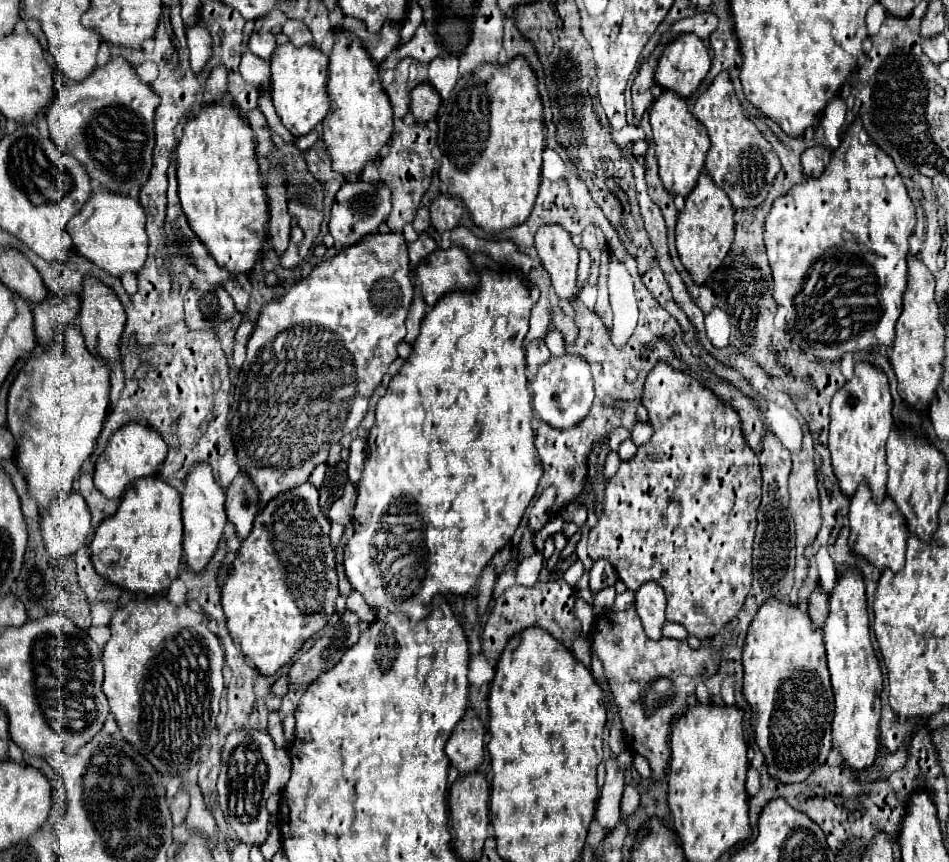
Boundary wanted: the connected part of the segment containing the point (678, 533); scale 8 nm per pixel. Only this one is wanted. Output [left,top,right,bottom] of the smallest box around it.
[588,361,762,641]

